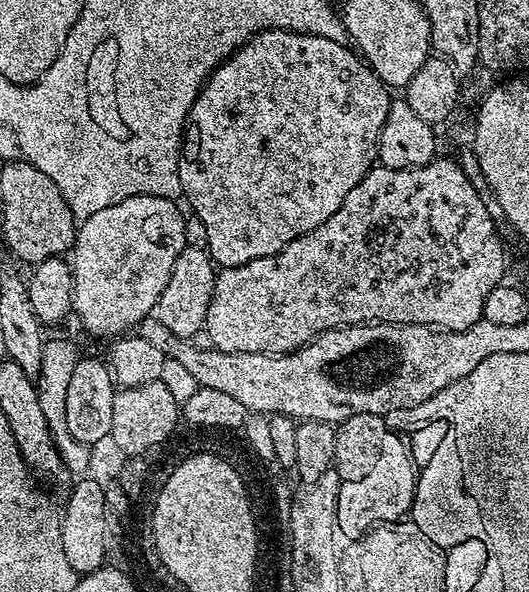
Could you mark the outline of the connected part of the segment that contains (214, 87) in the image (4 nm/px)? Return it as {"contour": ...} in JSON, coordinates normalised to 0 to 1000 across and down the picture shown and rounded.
{"contour":[[[501,49],[497,56],[484,56],[463,76],[456,76],[452,83],[444,83],[410,117],[391,132],[382,152],[374,155],[374,166],[367,169],[367,177],[359,184],[355,209],[348,220],[348,236],[344,240],[344,257],[336,269],[336,294],[340,296],[340,309],[344,311],[344,333],[361,346],[365,365],[378,370],[378,377],[386,377],[386,383],[393,390],[393,426],[399,441],[406,449],[420,454],[437,454],[439,451],[454,451],[461,444],[476,444],[476,438],[499,438],[507,431],[522,431],[537,417],[544,417],[544,410],[552,410],[567,397],[575,397],[582,390],[590,390],[597,383],[605,383],[605,377],[612,377],[620,370],[628,370],[628,363],[635,363],[635,356],[643,356],[643,346],[650,343],[650,336],[658,336],[658,326],[665,323],[665,316],[673,316],[673,309],[681,309],[688,302],[688,296],[709,284],[711,260],[715,257],[715,230],[722,220],[722,211],[733,201],[733,188],[741,169],[739,152],[722,142],[707,118],[692,108],[690,101],[667,81],[652,83],[656,78],[643,69],[628,66],[612,66],[599,63],[588,56],[544,56],[522,49]]]}

